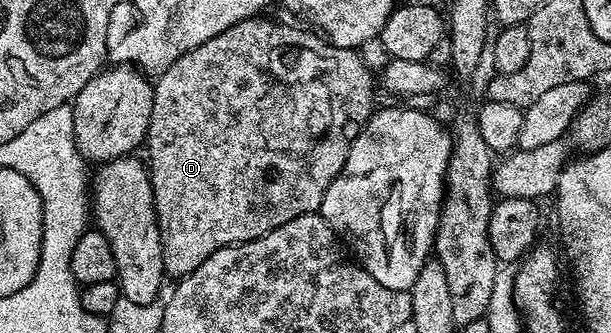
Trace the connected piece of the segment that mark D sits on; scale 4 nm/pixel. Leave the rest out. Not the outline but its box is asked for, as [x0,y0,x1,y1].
[145,16,377,280]

